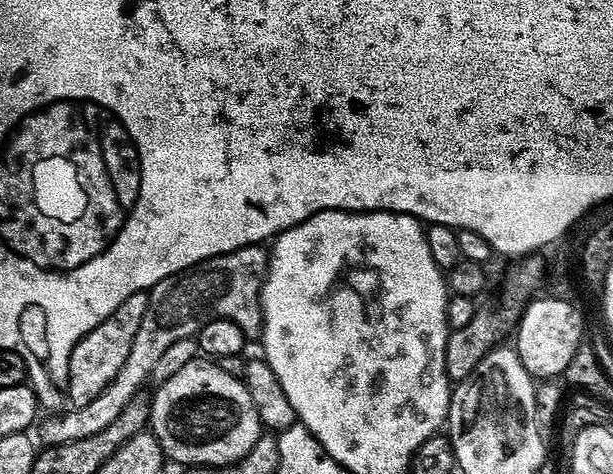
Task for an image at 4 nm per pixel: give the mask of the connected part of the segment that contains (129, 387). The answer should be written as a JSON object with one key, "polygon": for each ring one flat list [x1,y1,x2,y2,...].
{"polygon":[[264,246,240,247,226,255,215,255,204,259,193,267,183,269,155,286,149,288,149,304,147,313,143,313,143,322,139,325,139,333,135,333,135,341,131,341,131,353,127,353,127,361,119,373,95,397,95,401,87,401,82,407,70,406,68,409,50,414,50,419,42,418,41,435,49,445,80,441,82,437,91,437,91,433,99,433,99,429,107,429,131,397,142,394,141,387,150,382,159,357,167,353,167,348,174,341,196,336,197,330,207,319,230,319,243,329,247,337,261,334,261,286,265,283,265,273,269,270,269,252]]}

